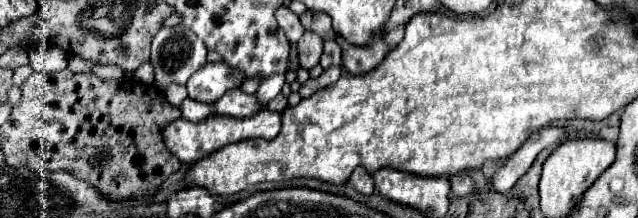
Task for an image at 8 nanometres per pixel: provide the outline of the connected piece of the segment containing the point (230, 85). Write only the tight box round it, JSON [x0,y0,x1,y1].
[186,61,246,103]

